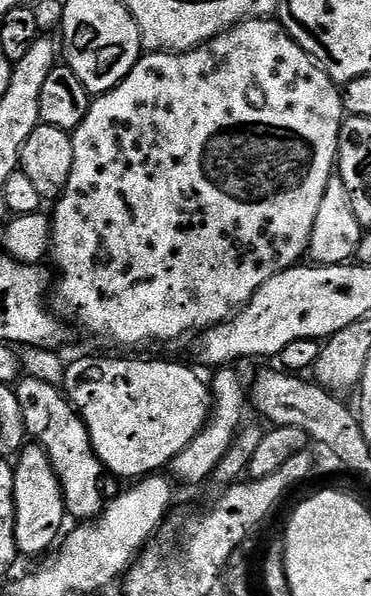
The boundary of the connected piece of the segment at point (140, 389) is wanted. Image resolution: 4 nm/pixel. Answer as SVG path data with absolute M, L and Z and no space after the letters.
M81 357L78 361L73 361L66 367L63 392L69 398L73 408L77 410L78 415L83 419L93 444L93 450L97 453L97 458L103 462L106 470L114 478L133 477L132 479L144 479L164 470L169 462L175 459L175 455L179 455L179 451L183 451L183 447L187 447L187 443L191 443L191 439L195 439L195 435L199 435L202 429L205 428L211 412L211 389L206 382L204 385L197 378L196 371L198 372L198 370L193 369L188 369L185 365L176 365L173 361L128 361L125 357Z

